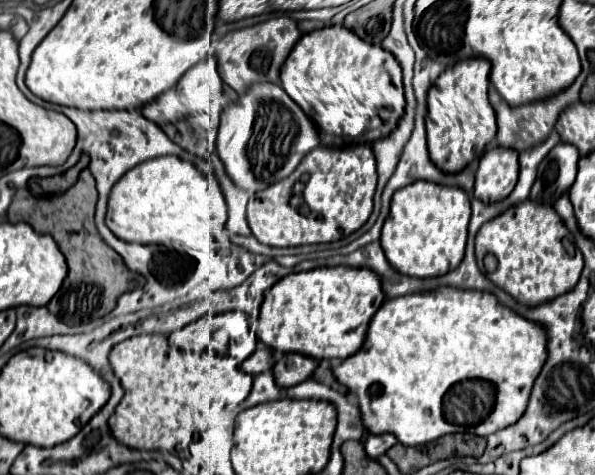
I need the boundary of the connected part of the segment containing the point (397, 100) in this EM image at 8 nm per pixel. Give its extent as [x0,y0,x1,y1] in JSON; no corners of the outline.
[281,25,405,147]

